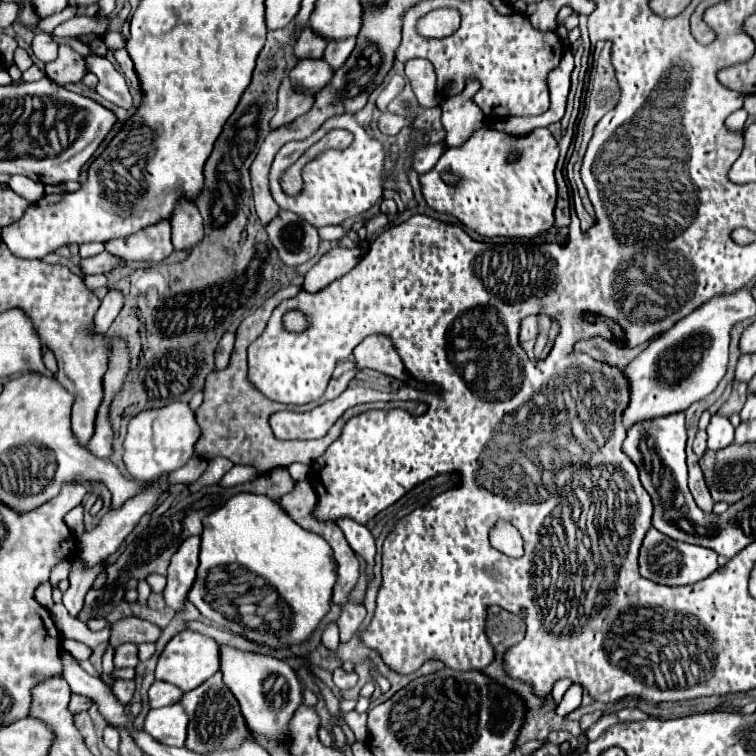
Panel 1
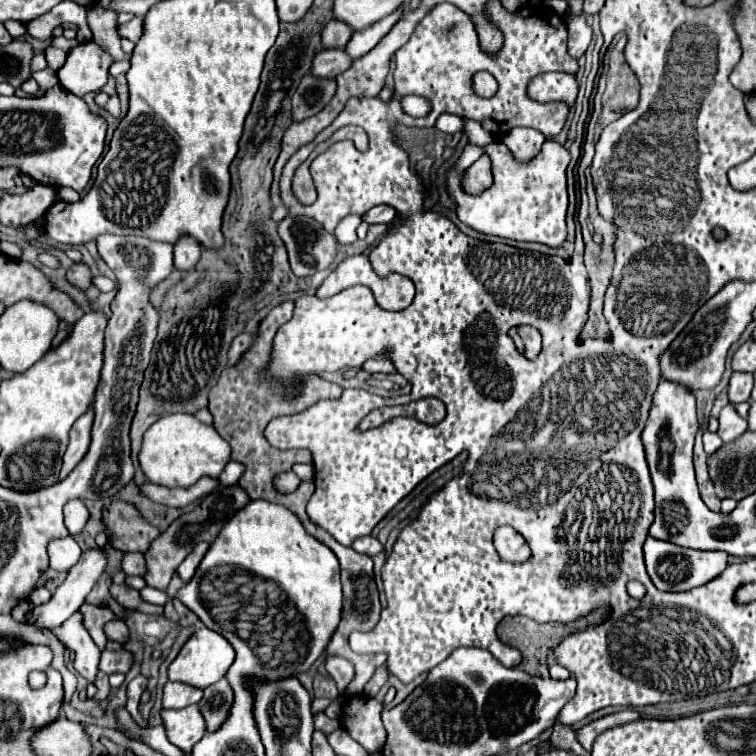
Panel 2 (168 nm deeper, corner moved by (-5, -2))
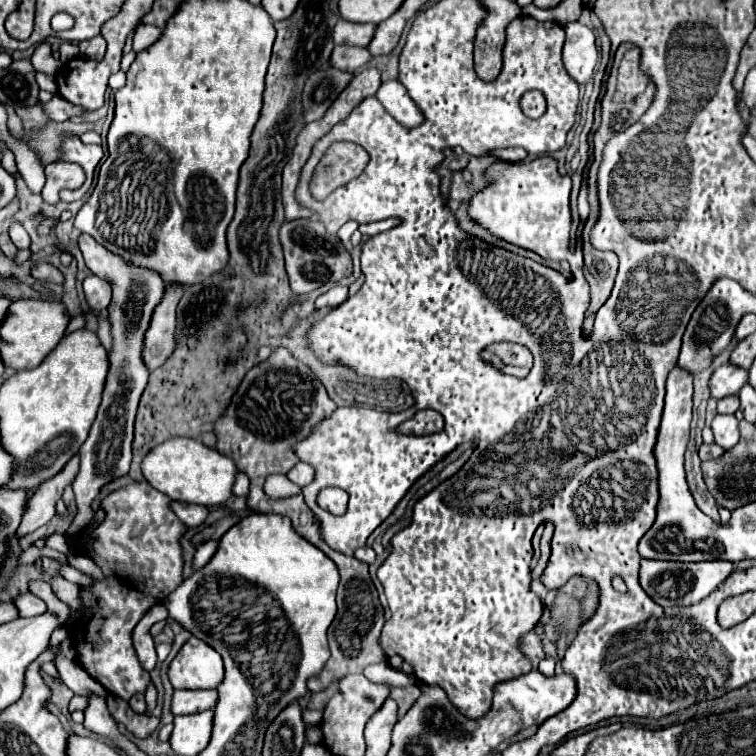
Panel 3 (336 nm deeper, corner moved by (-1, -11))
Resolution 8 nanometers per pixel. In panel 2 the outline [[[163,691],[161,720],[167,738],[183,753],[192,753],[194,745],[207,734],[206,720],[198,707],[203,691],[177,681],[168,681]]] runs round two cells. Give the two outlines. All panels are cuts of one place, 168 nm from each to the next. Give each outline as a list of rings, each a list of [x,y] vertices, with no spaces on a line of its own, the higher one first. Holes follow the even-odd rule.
[[[168,681],[164,685],[163,691],[163,709],[182,709],[185,706],[191,706],[191,704],[200,702],[203,695],[201,688],[177,681]]]
[[[198,703],[182,709],[162,709],[161,720],[166,727],[167,738],[182,749],[183,753],[192,753],[194,745],[201,742],[207,734],[207,724]]]

